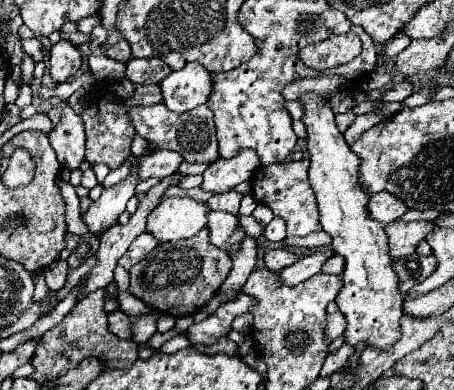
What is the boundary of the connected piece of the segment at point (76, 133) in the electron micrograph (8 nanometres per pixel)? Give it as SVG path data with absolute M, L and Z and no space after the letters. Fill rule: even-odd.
M70 105L64 107L58 125L50 131L48 137L64 169L76 169L82 163L84 159L84 123Z

